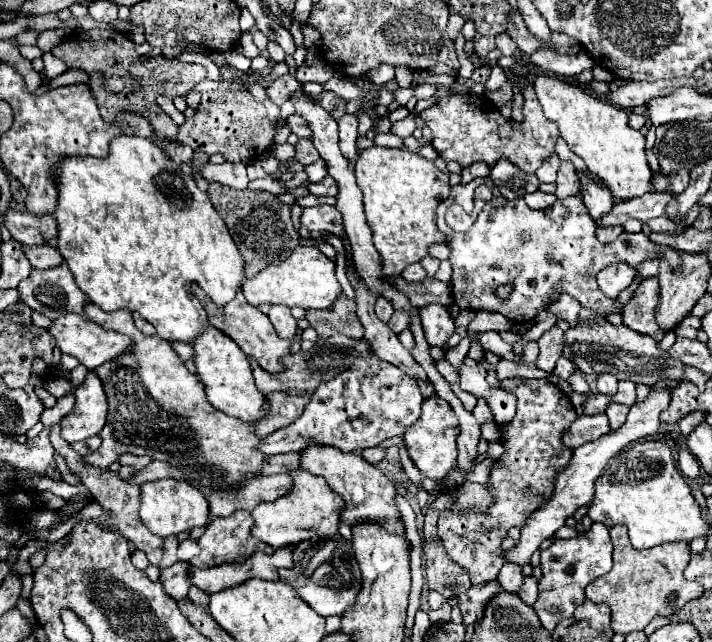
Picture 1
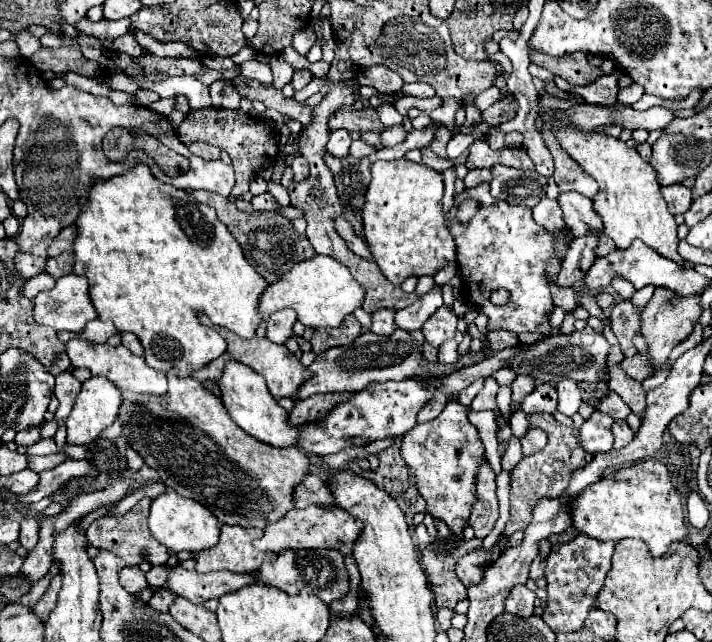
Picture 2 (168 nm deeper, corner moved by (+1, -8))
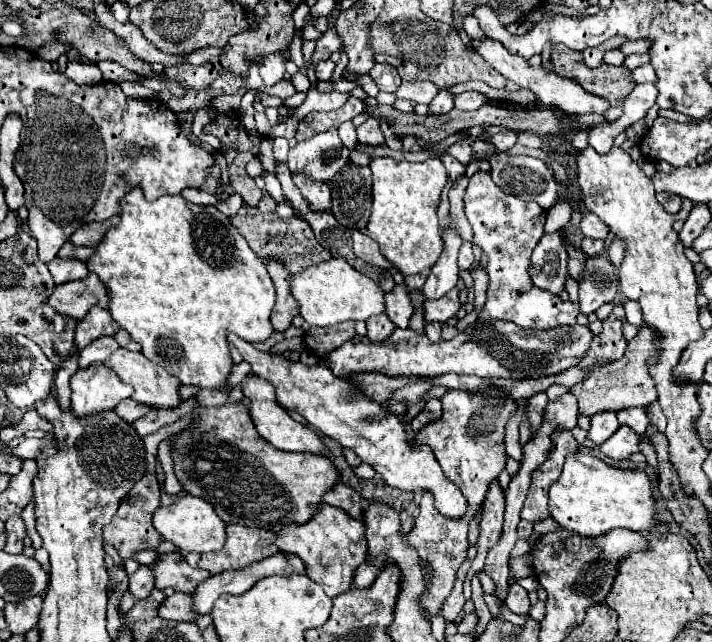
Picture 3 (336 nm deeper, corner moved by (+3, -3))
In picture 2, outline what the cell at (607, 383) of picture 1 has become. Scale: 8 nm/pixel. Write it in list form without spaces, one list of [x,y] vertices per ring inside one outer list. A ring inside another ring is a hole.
[[[611,392],[611,398],[603,400],[603,406],[599,404],[597,410],[609,414],[613,420],[627,420],[627,416],[629,416],[629,412],[631,412],[631,408],[629,408],[615,392]]]

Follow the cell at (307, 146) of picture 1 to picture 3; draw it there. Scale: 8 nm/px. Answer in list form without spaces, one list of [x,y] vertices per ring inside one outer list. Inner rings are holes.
[[[293,173],[293,183],[301,189],[303,197],[311,203],[313,209],[331,207],[331,193],[327,183],[317,183],[315,179],[309,179],[307,175],[301,175],[301,173]]]

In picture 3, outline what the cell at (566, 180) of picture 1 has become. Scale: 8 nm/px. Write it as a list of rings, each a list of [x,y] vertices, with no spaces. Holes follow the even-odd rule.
[[[591,211],[581,213],[579,231],[583,233],[583,237],[591,237],[591,239],[607,239],[609,237],[607,225],[601,223],[601,219],[597,215],[593,215]]]

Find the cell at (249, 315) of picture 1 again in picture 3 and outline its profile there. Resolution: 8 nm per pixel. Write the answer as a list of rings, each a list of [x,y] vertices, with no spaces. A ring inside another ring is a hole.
[[[233,333],[227,335],[227,341],[239,349],[243,359],[253,367],[255,375],[261,375],[275,387],[277,403],[283,409],[297,411],[319,433],[337,441],[341,447],[353,449],[363,459],[363,463],[369,463],[383,477],[383,481],[387,485],[403,489],[403,491],[415,491],[415,489],[431,491],[435,497],[437,509],[451,519],[457,519],[467,511],[465,497],[443,475],[431,449],[425,445],[423,447],[407,445],[405,427],[401,425],[401,421],[395,413],[389,413],[389,411],[385,411],[383,405],[365,399],[359,391],[353,389],[353,385],[347,379],[335,377],[331,373],[331,369],[325,365],[309,367],[309,365],[303,365],[301,361],[295,363],[285,355],[273,355],[273,353],[259,351],[251,343],[239,339]],[[375,413],[383,413],[385,417],[377,423],[365,423],[365,419]]]

